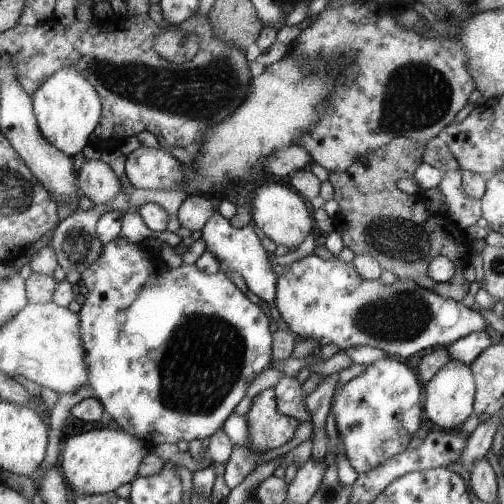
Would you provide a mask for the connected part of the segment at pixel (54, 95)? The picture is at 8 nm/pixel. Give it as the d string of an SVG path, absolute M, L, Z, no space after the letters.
M76 64L72 66L64 66L56 72L40 88L39 92L34 94L35 114L39 117L39 124L42 133L57 148L60 148L70 157L83 152L86 146L91 145L92 136L99 128L100 122L103 120L104 98L92 84L92 80L88 80L88 76L84 76L84 70Z

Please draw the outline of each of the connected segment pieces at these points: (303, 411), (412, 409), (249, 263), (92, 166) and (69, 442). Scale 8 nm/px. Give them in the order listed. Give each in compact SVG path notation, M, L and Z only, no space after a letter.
M282 376L282 380L274 387L277 410L286 417L292 417L296 423L312 420L311 413L302 400L303 386L297 378Z
M384 356L382 360L376 360L376 362L372 362L366 370L364 370L363 374L360 376L356 376L352 380L346 382L342 386L338 387L337 390L334 390L334 396L332 401L334 403L331 405L330 410L333 412L336 422L336 428L338 428L338 433L340 438L342 438L346 456L348 457L348 461L352 468L358 474L362 474L362 472L368 472L370 468L376 468L380 462L386 462L386 460L390 460L392 456L396 456L396 454L400 454L400 452L404 452L406 448L408 448L408 444L410 444L411 435L417 434L418 429L420 428L420 424L422 422L422 406L420 406L420 396L422 396L423 392L423 383L421 382L421 378L418 376L416 369L410 368L406 362L400 362L400 360L396 360L396 358L392 356Z
M214 208L214 214L202 228L202 238L206 243L206 249L220 263L220 270L226 272L236 272L242 276L248 289L262 301L268 302L272 306L276 301L276 292L278 291L278 274L272 270L272 262L266 250L262 250L262 242L254 232L252 222L244 228L232 228L232 224L220 215L220 212Z
M101 159L87 160L79 171L79 180L82 194L99 204L110 204L124 188L116 170Z
M97 428L64 439L61 465L70 489L86 494L107 494L132 484L139 476L139 468L150 453L142 438L118 428Z

